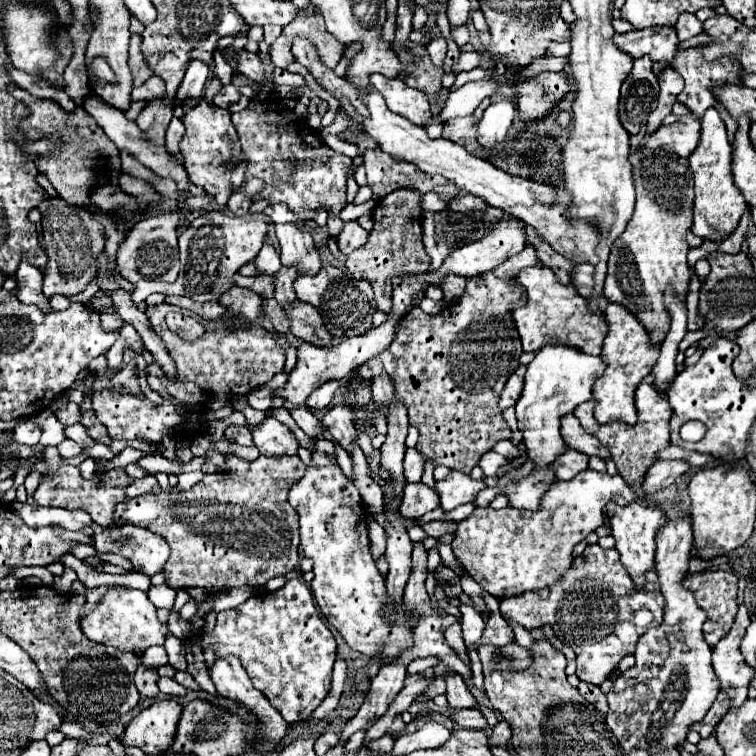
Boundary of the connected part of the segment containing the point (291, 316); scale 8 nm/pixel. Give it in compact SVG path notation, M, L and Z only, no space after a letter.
M298 301L296 305L288 305L286 317L290 323L292 335L296 335L298 339L304 339L306 343L316 345L316 347L330 345L332 333L324 327L320 313L314 307L310 307L308 303Z

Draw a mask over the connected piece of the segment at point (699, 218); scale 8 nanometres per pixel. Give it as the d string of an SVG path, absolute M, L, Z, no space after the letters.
M710 107L702 117L702 137L696 151L688 157L688 161L694 173L694 193L696 193L692 233L708 241L722 241L736 229L748 205L732 181L732 171L730 171L732 147L726 137L726 127L714 107Z

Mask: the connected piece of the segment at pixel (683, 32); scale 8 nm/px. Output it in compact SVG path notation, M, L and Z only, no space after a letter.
M682 15L676 23L676 35L680 41L690 39L694 35L702 33L702 21L696 19L696 15Z

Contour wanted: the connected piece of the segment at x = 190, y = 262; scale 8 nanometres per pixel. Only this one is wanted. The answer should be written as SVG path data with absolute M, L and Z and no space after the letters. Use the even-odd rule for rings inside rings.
M220 211L202 213L200 217L196 217L192 221L192 227L186 229L178 237L180 263L182 263L180 277L174 283L158 283L158 281L136 283L134 291L132 291L134 303L144 301L152 293L184 295L198 303L218 301L234 285L232 277L238 273L238 269L256 259L258 251L262 249L266 233L268 233L268 225L264 221L256 221L248 215L236 217L236 215L226 215Z

